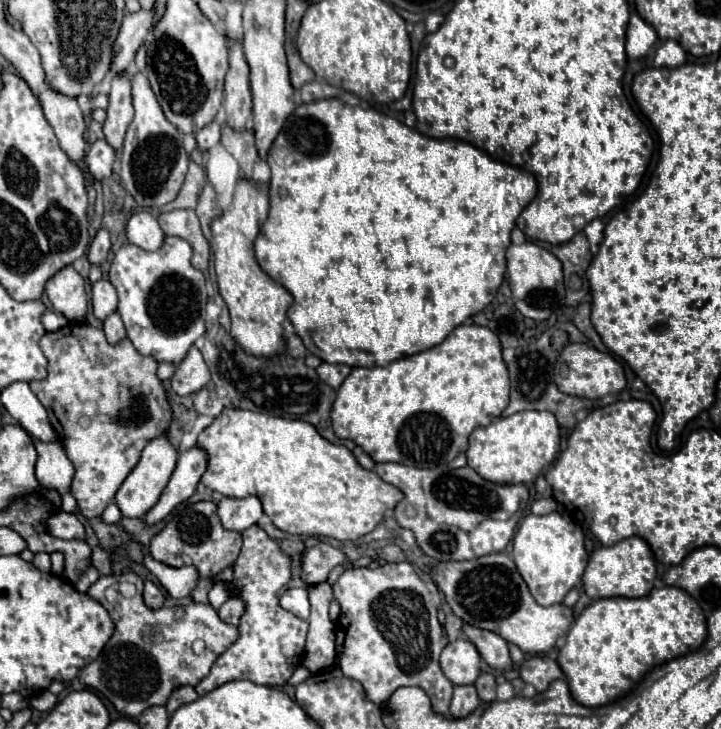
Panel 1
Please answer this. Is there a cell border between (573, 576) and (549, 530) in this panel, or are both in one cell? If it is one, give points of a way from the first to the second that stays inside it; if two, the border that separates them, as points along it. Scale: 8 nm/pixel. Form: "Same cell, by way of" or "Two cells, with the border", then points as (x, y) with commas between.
Same cell, by way of (570, 560)

